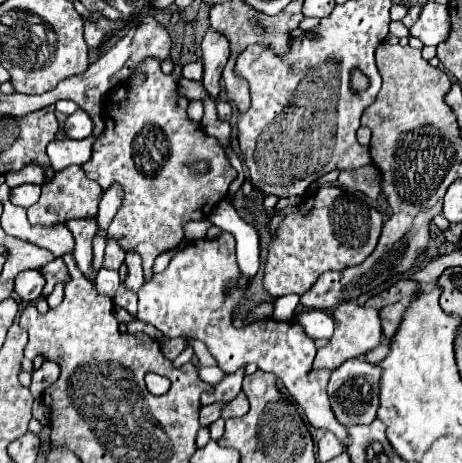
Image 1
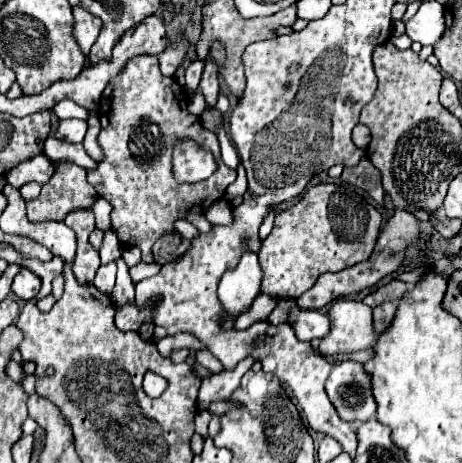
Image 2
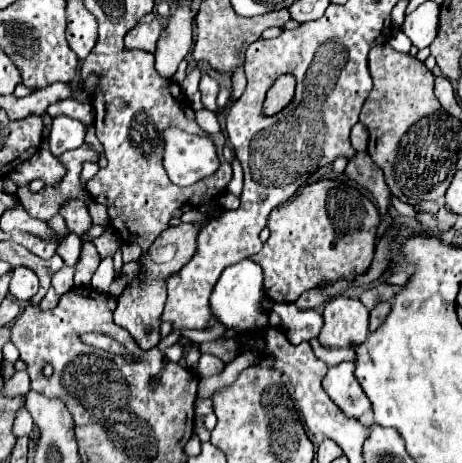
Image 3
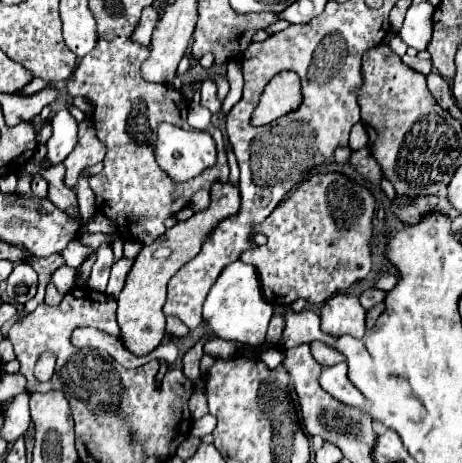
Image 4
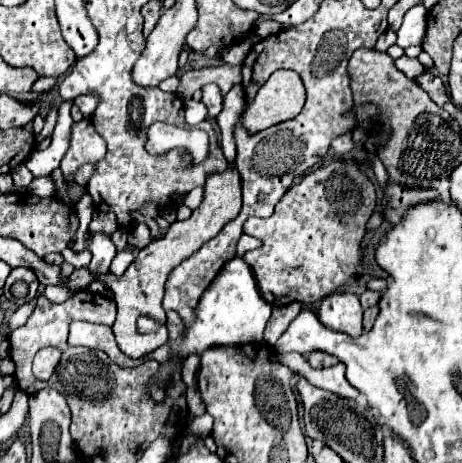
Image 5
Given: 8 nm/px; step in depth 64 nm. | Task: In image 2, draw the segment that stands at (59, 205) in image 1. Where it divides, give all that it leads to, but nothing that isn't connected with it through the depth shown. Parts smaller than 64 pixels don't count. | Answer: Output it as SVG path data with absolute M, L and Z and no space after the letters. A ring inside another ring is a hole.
M62 162L52 174L50 182L42 186L40 196L26 202L28 220L64 220L72 210L92 208L96 198L96 188L92 188L92 184L86 180L86 170L76 164Z

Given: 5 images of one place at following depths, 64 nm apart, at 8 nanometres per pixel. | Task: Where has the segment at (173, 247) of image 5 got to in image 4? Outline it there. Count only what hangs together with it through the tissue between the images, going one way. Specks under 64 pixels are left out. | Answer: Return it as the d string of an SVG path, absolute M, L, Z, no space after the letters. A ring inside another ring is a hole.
M214 184L210 192L210 208L196 212L190 220L178 222L174 228L168 228L158 240L150 246L144 246L134 266L126 278L126 284L118 296L118 326L122 328L122 342L124 346L134 352L136 356L150 354L154 348L160 346L164 336L164 314L162 306L166 302L166 284L186 262L190 262L198 252L208 234L216 226L218 220L224 216L236 214L240 208L240 192L236 186L228 184Z

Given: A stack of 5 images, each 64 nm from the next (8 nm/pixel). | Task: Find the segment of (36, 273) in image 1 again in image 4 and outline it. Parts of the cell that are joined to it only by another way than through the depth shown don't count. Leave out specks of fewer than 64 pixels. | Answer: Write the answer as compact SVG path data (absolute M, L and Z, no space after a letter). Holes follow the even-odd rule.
M22 262L14 264L14 270L6 280L6 294L10 296L10 300L14 300L18 304L24 304L26 300L30 300L36 294L36 286L38 286L38 276L36 276L34 268L28 266L28 264L22 264ZM18 286L26 286L28 292L16 294Z

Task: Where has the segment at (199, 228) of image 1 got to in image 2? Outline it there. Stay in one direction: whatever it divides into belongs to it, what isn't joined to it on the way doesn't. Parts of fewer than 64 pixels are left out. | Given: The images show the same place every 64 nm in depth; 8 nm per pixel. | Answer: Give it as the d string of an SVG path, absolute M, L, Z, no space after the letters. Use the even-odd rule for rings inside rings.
M185 219L177 220L174 226L185 239L192 240L200 235L200 232L196 229L196 227Z

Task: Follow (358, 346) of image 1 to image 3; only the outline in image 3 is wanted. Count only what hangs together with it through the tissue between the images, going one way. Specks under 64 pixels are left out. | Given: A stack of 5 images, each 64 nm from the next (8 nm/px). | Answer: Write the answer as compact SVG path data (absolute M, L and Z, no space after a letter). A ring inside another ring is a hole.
M336 296L326 302L324 328L318 336L324 348L352 348L368 338L368 308L360 300Z

